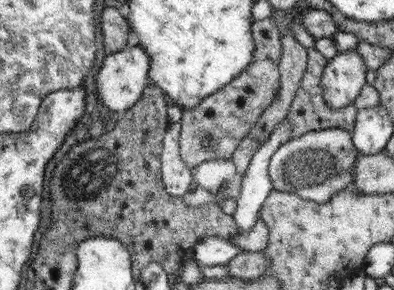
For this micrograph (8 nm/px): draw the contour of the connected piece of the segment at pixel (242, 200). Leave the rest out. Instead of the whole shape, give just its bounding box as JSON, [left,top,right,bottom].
[231,120,291,236]

